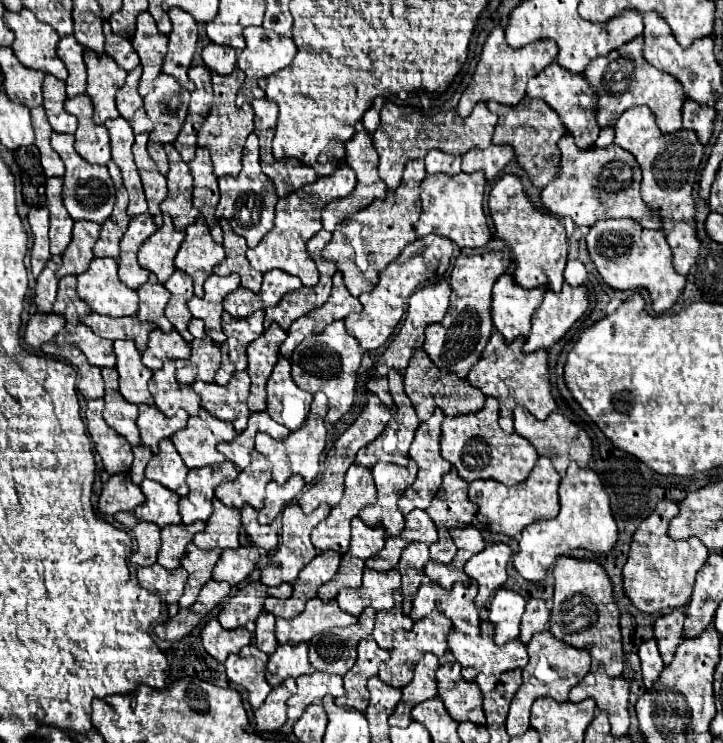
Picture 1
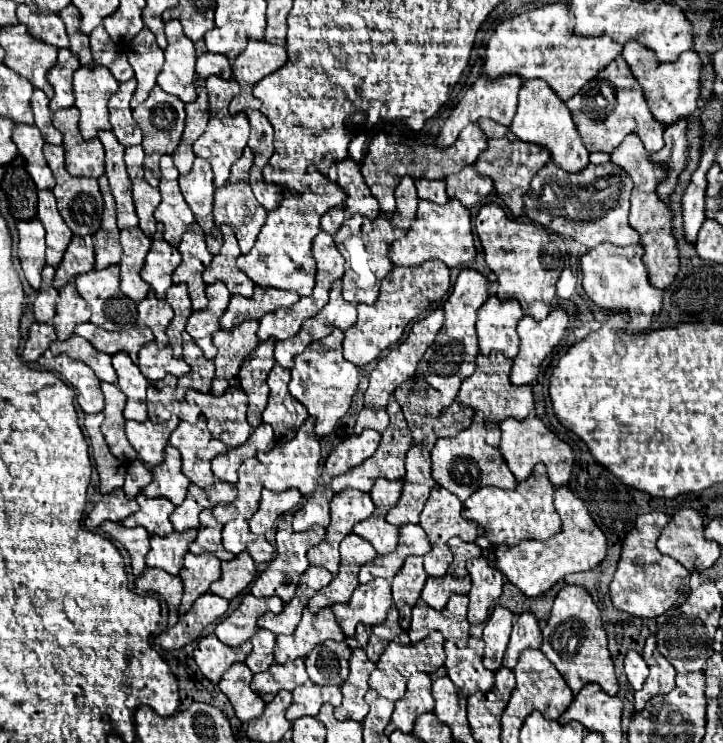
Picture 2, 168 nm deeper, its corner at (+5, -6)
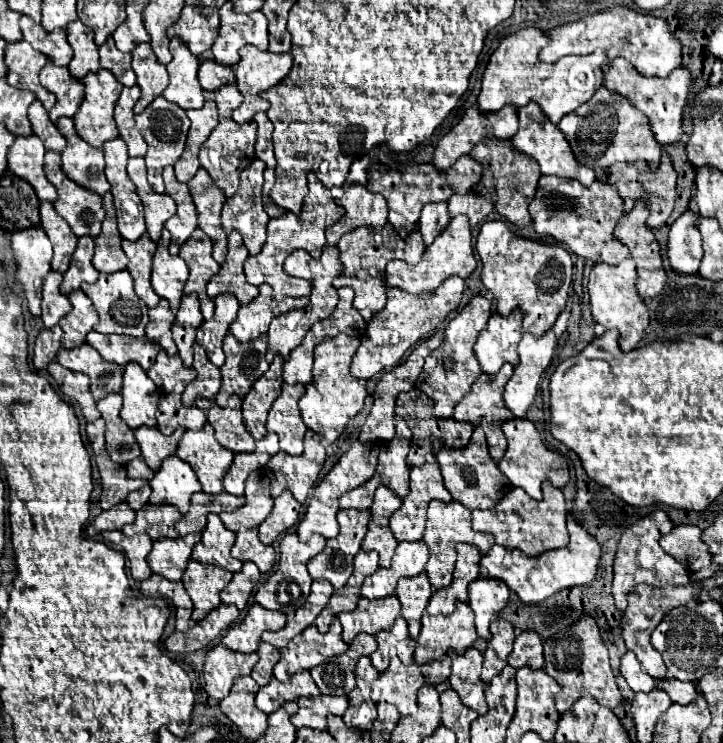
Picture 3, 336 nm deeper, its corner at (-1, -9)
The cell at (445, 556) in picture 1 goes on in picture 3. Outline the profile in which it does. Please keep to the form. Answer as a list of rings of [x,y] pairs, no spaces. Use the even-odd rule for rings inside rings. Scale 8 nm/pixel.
[[[431,500],[429,510],[427,510],[427,528],[421,538],[427,548],[429,548],[429,562],[427,562],[427,578],[435,590],[447,588],[453,580],[453,568],[455,568],[455,544],[467,542],[471,546],[477,546],[481,554],[487,554],[489,548],[495,544],[491,534],[481,534],[471,528],[471,512],[459,504],[459,502],[441,502],[441,500]]]

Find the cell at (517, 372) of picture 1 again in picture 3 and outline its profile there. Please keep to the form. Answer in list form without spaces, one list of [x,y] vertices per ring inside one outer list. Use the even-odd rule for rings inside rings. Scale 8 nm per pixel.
[[[505,364],[495,376],[485,376],[485,374],[481,374],[481,376],[473,382],[471,392],[455,404],[455,412],[453,412],[453,418],[455,418],[455,420],[459,420],[459,422],[469,422],[469,424],[481,426],[481,428],[485,430],[485,436],[487,436],[487,442],[489,442],[489,454],[491,454],[491,458],[493,458],[495,462],[503,458],[503,454],[505,454],[505,444],[507,444],[507,440],[505,440],[505,436],[503,436],[503,432],[501,432],[501,424],[503,424],[505,420],[513,418],[513,414],[505,408],[505,402],[503,402],[503,390],[505,390],[505,384],[507,384],[507,380],[511,378],[511,374],[513,374],[513,366],[509,366],[509,364]]]

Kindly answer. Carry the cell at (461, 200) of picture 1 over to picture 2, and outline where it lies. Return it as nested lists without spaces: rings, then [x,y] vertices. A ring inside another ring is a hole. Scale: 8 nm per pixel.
[[[419,199],[417,217],[411,223],[411,229],[391,245],[391,261],[395,265],[421,265],[427,259],[441,259],[447,267],[467,265],[475,255],[475,241],[471,231],[471,213],[461,205],[461,201],[449,199],[445,205],[437,205],[427,199]]]

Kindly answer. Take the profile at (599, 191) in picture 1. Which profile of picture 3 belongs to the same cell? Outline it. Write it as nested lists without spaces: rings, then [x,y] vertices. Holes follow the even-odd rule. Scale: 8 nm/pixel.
[[[541,176],[537,194],[529,204],[529,214],[539,236],[553,238],[557,244],[563,244],[581,258],[615,266],[629,256],[627,246],[613,238],[613,228],[623,214],[623,200],[611,184],[595,180],[589,188],[585,188],[575,180],[567,182],[565,178]]]

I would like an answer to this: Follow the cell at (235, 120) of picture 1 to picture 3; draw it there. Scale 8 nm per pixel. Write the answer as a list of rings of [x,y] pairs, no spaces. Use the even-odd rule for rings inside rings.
[[[221,118],[217,128],[211,132],[209,140],[203,142],[201,150],[199,150],[199,162],[201,166],[209,172],[209,176],[215,180],[215,184],[227,194],[227,196],[235,196],[237,188],[239,188],[239,174],[243,168],[247,168],[247,164],[251,164],[251,160],[255,158],[255,132],[257,132],[257,124],[255,122],[247,122],[247,124],[237,124],[231,118]]]

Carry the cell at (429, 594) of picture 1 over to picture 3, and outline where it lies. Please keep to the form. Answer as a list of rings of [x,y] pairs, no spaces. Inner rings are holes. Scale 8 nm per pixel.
[[[457,604],[451,616],[425,614],[421,634],[417,638],[415,662],[425,664],[443,660],[443,656],[449,656],[449,648],[453,648],[457,654],[463,654],[463,650],[471,648],[475,640],[477,632],[469,604]]]

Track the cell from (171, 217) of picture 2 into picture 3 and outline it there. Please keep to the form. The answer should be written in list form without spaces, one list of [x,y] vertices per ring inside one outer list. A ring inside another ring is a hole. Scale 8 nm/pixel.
[[[167,166],[163,170],[163,180],[165,180],[165,186],[167,186],[167,194],[171,194],[173,200],[177,202],[175,216],[165,222],[165,228],[171,232],[169,252],[177,254],[179,248],[181,248],[181,244],[197,228],[197,210],[195,210],[195,204],[191,200],[187,184],[177,182],[177,178],[173,174],[173,166]]]

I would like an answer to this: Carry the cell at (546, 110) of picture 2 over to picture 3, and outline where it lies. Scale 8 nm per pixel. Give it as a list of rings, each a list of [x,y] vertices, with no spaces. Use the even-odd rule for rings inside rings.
[[[529,102],[527,106],[519,108],[517,114],[519,114],[519,132],[511,138],[511,146],[517,152],[533,158],[539,164],[543,176],[551,174],[551,176],[559,176],[559,178],[567,178],[567,180],[579,180],[583,186],[593,184],[595,172],[591,168],[587,168],[587,166],[581,166],[575,160],[571,148],[569,148],[569,142],[563,138],[561,130],[543,116],[543,112],[539,110],[539,106],[535,102]]]

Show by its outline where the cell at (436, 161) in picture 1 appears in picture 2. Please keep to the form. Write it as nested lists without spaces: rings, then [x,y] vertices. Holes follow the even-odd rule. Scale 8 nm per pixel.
[[[417,179],[417,193],[423,199],[435,201],[435,203],[445,203],[449,197],[445,193],[445,179]]]

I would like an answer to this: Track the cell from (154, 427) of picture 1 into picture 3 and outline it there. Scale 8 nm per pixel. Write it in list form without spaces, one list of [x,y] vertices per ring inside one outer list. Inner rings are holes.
[[[135,428],[135,438],[141,446],[141,456],[153,472],[161,468],[161,462],[167,456],[175,454],[183,432],[185,428],[179,428],[171,436],[163,436],[157,428]]]

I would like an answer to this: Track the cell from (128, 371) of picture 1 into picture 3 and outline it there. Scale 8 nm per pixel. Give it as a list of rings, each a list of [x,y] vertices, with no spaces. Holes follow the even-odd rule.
[[[135,362],[125,366],[121,396],[123,396],[123,408],[119,416],[129,428],[157,426],[155,412],[161,394],[155,388],[155,384],[149,380],[145,370],[139,368],[139,364]]]

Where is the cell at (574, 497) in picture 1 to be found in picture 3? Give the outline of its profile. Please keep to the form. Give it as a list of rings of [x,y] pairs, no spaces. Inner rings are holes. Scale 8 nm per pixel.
[[[571,516],[567,518],[567,526],[569,526],[569,544],[565,548],[547,550],[539,556],[523,556],[523,552],[519,550],[507,550],[495,544],[489,550],[489,554],[481,558],[479,568],[487,572],[487,578],[503,580],[509,586],[509,590],[513,590],[525,604],[537,604],[559,590],[587,584],[595,578],[601,548]]]

